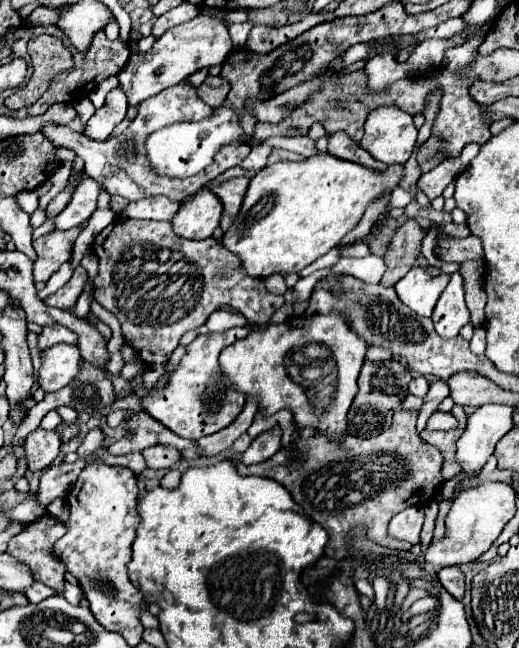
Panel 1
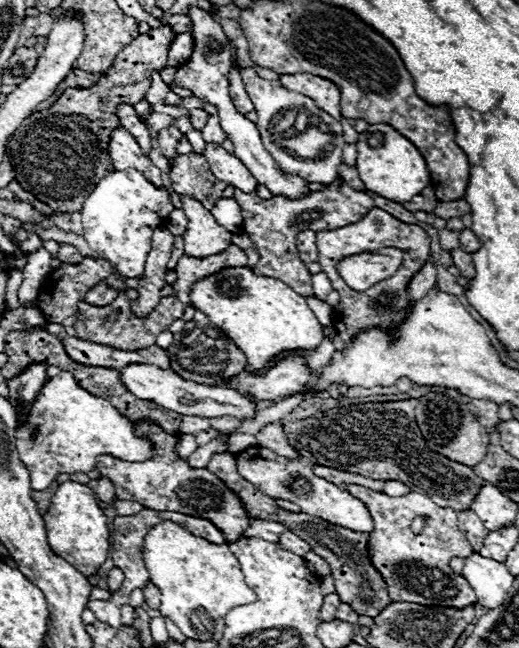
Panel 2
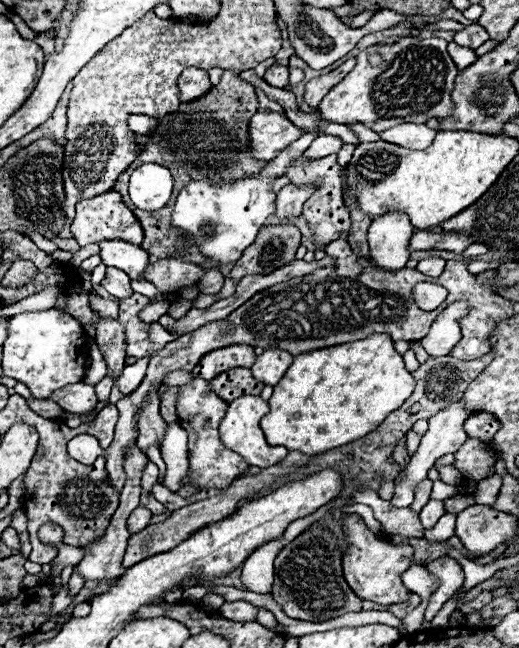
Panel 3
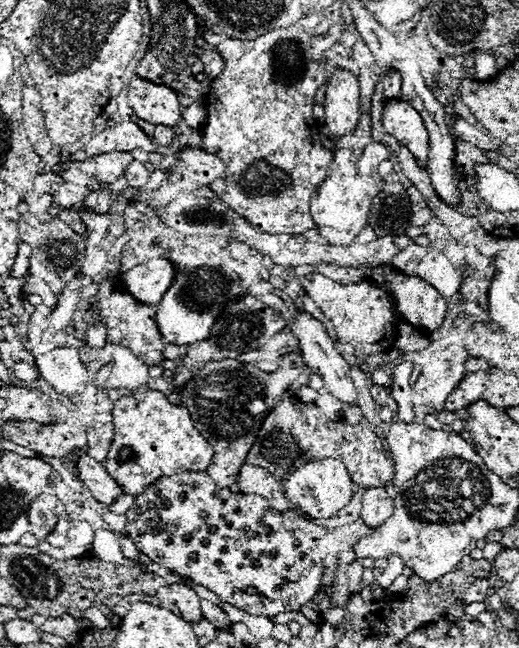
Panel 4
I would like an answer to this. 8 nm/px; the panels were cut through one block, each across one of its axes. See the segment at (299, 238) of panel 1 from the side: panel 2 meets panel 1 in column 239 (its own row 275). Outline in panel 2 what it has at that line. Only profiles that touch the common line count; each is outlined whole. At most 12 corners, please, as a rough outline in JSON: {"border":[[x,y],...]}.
{"border":[[224,268],[194,284],[254,370],[312,352],[322,324],[282,280]]}

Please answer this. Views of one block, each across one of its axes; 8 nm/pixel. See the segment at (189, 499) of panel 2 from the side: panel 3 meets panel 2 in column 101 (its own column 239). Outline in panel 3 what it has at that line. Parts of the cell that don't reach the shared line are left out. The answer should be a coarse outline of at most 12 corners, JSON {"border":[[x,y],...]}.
{"border":[[194,378],[180,386],[192,484],[226,488],[246,468],[218,438],[228,404]]}

